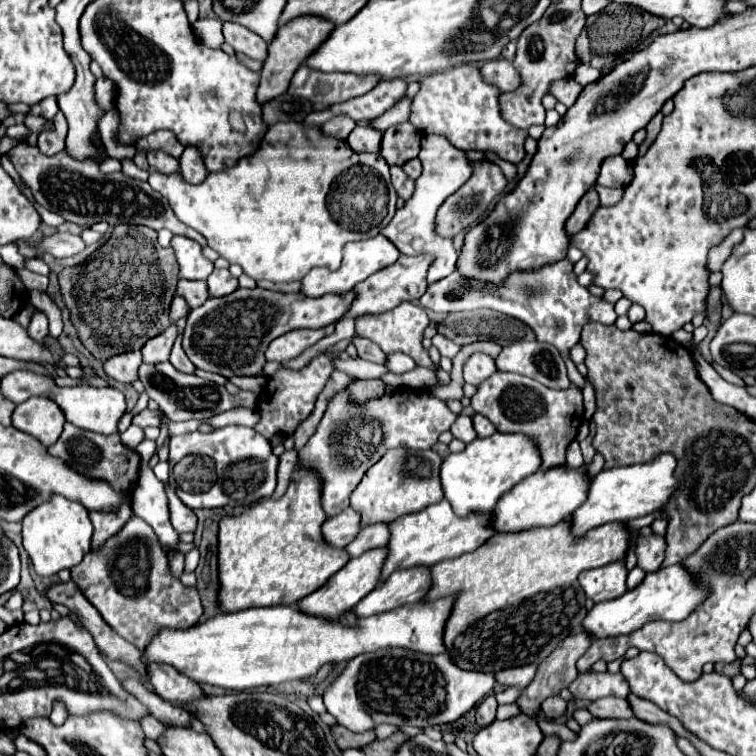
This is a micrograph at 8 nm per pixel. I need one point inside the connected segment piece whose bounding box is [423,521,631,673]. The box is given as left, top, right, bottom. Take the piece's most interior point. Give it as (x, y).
(534, 572)

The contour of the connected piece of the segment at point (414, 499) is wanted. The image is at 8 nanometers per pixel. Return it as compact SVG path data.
M389 449L361 479L357 489L351 493L351 507L361 515L361 527L373 523L389 523L397 517L423 511L425 507L443 499L439 483L441 459L435 451L413 451L413 449Z

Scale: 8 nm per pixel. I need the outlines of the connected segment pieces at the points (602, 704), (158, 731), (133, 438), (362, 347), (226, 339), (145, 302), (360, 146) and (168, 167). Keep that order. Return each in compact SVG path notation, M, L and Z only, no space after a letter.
M603 697L593 701L587 707L595 717L613 717L613 719L631 719L635 717L633 711L629 711L629 701L627 699L619 699L619 697Z
M145 717L143 721L141 721L141 727L143 727L143 731L145 731L145 735L149 737L149 739L159 739L165 731L167 731L167 727L161 723L161 721L157 721L155 717Z
M129 425L129 429L121 433L121 441L125 441L127 447L131 447L131 449L135 449L143 439L145 439L145 433L137 425Z
M353 337L351 343L355 345L357 353L361 359L367 359L367 361L373 361L373 363L383 363L385 361L385 353L369 339L363 339L363 337Z
M241 287L231 295L211 297L189 313L183 333L183 349L197 369L219 373L227 379L233 375L259 375L267 363L265 349L277 335L281 337L293 329L319 329L329 323L337 323L349 309L351 301L353 291L313 299L301 293Z
M117 225L109 237L109 241L93 253L85 263L75 269L65 269L61 273L61 289L63 301L71 311L71 321L79 331L81 341L93 353L93 357L105 361L117 353L141 349L147 339L161 333L171 325L167 317L171 299L175 295L177 285L177 259L173 249L163 249L157 243L157 231L151 227L137 225Z
M355 127L349 133L347 143L357 153L369 153L369 151L379 151L381 137L383 137L383 133L373 127Z
M147 151L147 161L149 161L149 165L157 167L161 173L167 173L167 175L175 173L177 165L179 165L179 161L173 155L167 155L163 151Z

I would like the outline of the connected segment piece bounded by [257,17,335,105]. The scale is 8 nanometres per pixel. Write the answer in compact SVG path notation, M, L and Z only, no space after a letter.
M299 17L281 27L275 35L275 39L269 43L269 53L267 59L263 61L261 69L261 81L257 87L257 101L265 105L269 99L275 99L287 91L289 79L297 71L297 67L329 37L329 33L335 29L333 23L321 19L321 17Z

